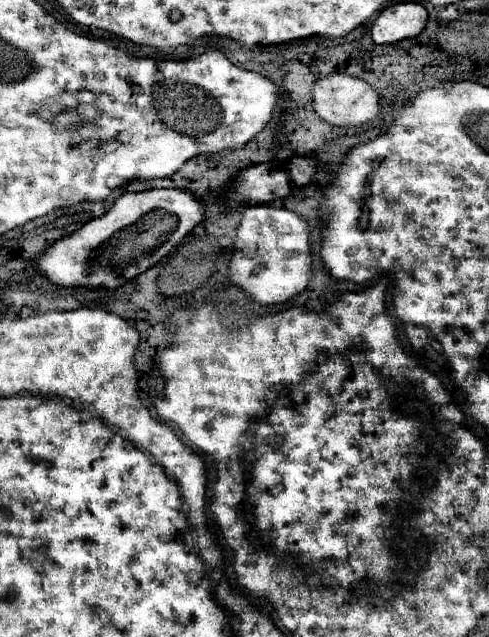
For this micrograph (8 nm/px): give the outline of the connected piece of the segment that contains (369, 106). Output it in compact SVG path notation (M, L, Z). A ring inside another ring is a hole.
M332 73L324 79L318 79L312 89L314 111L330 125L338 127L362 127L376 119L380 113L380 93L366 81L342 73Z

